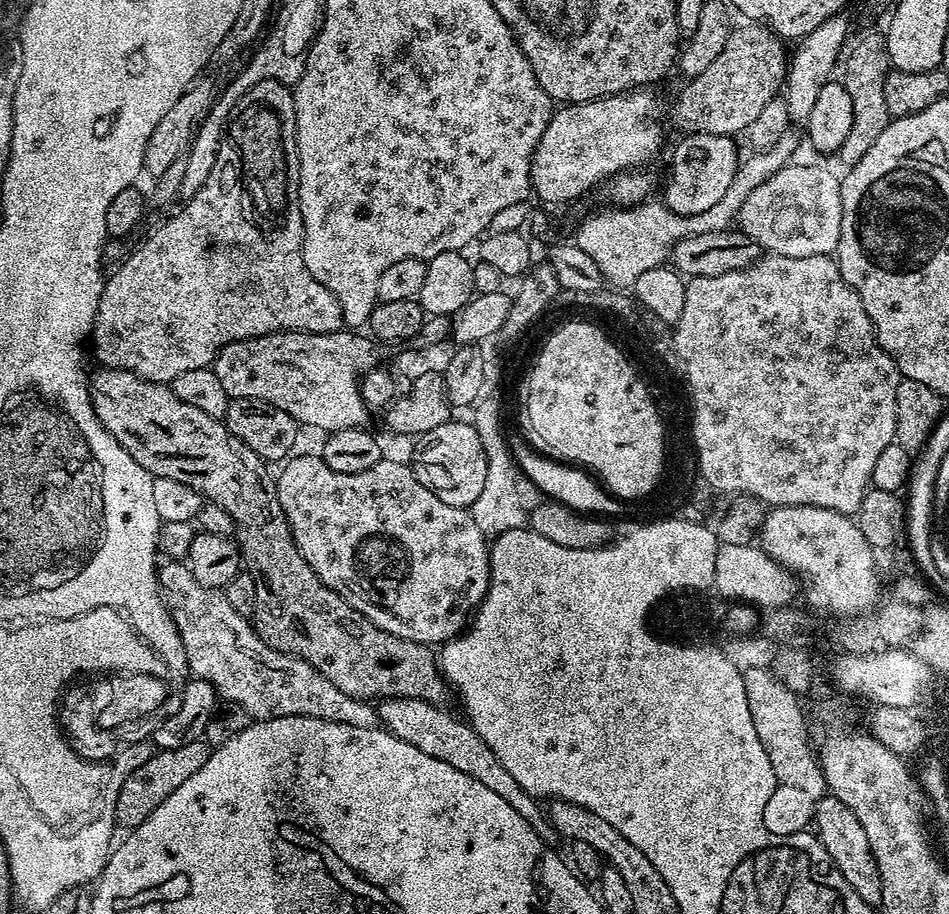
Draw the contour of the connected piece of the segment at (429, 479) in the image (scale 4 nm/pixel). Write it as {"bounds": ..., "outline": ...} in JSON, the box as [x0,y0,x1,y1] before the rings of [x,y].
{"bounds":[410,418,486,509],"outline":[[[453,418],[442,422],[442,426],[434,426],[434,430],[426,430],[415,444],[410,467],[418,482],[426,490],[434,490],[449,506],[471,509],[474,498],[486,486],[486,450],[482,438],[478,438],[478,430],[467,419]]]}

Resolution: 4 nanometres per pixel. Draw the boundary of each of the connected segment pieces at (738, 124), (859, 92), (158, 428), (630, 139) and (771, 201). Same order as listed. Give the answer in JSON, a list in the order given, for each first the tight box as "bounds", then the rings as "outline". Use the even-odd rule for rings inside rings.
[{"bounds":[666,22,790,138],"outline":[[[748,22],[743,25],[733,27],[732,32],[726,38],[726,46],[702,74],[691,77],[688,84],[676,96],[676,101],[672,104],[672,109],[667,109],[666,116],[672,119],[672,124],[677,128],[677,133],[687,134],[722,134],[733,138],[747,133],[749,126],[754,122],[754,118],[765,109],[766,104],[777,99],[781,95],[785,85],[785,76],[788,72],[790,52],[785,41],[777,36],[771,28],[759,23]]]},{"bounds":[838,32,890,166],"outline":[[[868,32],[852,49],[850,48],[842,60],[842,83],[846,86],[846,94],[850,94],[850,102],[854,105],[854,126],[850,126],[850,135],[846,142],[842,142],[838,153],[839,159],[844,159],[845,165],[848,166],[857,164],[866,154],[866,150],[870,150],[870,146],[878,142],[878,134],[886,130],[890,119],[886,108],[886,94],[882,90],[886,86],[886,78],[890,71],[885,33]]]},{"bounds":[90,367,446,705],"outline":[[[101,367],[100,372],[92,372],[90,391],[94,414],[98,414],[98,422],[118,438],[122,450],[138,462],[153,476],[174,478],[174,482],[182,482],[195,492],[202,494],[205,501],[222,506],[226,514],[230,514],[234,539],[240,549],[243,567],[254,578],[256,587],[256,609],[251,619],[258,638],[266,642],[274,650],[287,656],[302,658],[314,670],[318,670],[326,678],[342,690],[342,694],[350,694],[350,698],[358,698],[369,702],[379,702],[390,698],[416,698],[428,700],[439,705],[444,696],[446,681],[440,675],[438,656],[427,644],[410,642],[406,638],[398,638],[394,634],[386,634],[386,630],[378,630],[370,621],[364,619],[350,602],[343,600],[338,593],[330,590],[310,570],[306,558],[298,550],[288,525],[286,514],[278,502],[276,481],[273,473],[268,473],[269,465],[246,442],[234,438],[225,426],[223,419],[202,414],[198,406],[190,406],[174,394],[167,384],[144,380],[138,374]]]},{"bounds":[532,90,664,204],"outline":[[[633,90],[622,96],[607,96],[605,100],[591,100],[590,102],[582,102],[581,104],[566,104],[557,107],[553,111],[550,122],[546,126],[546,130],[542,134],[542,138],[538,142],[538,146],[532,155],[532,192],[540,200],[545,200],[548,204],[564,204],[567,200],[576,200],[579,196],[584,196],[591,190],[595,184],[603,185],[620,172],[639,169],[641,166],[648,166],[648,163],[655,158],[660,152],[660,143],[664,140],[664,128],[660,125],[660,116],[662,120],[662,108],[660,112],[660,104],[656,101],[656,96],[652,90]]]},{"bounds":[735,162,842,258],"outline":[[[791,162],[751,191],[735,223],[765,253],[790,258],[832,256],[842,234],[841,177],[816,164]]]}]

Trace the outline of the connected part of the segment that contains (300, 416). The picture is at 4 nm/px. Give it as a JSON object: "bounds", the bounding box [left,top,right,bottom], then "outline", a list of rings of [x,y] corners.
{"bounds":[214,330,381,434],"outline":[[[352,330],[330,334],[275,332],[253,340],[239,340],[217,354],[214,371],[229,398],[245,396],[270,402],[278,410],[286,410],[297,425],[309,424],[321,428],[324,434],[363,428],[369,423],[370,412],[360,393],[360,377],[381,363],[381,349],[375,339],[360,335],[364,334]]]}

